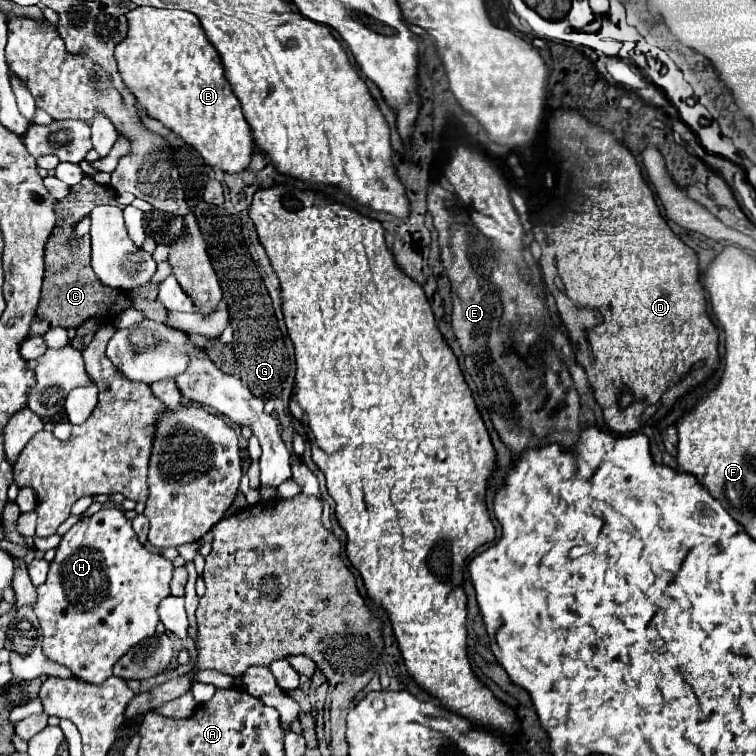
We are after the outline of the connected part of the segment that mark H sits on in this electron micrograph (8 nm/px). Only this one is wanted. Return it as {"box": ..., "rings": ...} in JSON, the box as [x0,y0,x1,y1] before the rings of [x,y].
{"box":[34,507,172,683],"rings":[[[102,507],[98,513],[90,515],[90,517],[84,517],[82,521],[78,521],[76,525],[72,525],[72,529],[62,537],[58,549],[56,549],[56,557],[54,561],[50,563],[50,573],[48,573],[48,579],[44,585],[38,587],[38,599],[36,599],[36,605],[34,605],[34,613],[40,621],[40,629],[42,629],[42,649],[44,649],[44,655],[48,655],[52,661],[68,667],[72,671],[72,675],[80,681],[86,681],[86,683],[102,683],[104,679],[108,679],[112,675],[112,667],[114,663],[132,647],[136,645],[138,641],[142,641],[144,637],[150,637],[154,635],[156,631],[156,625],[158,625],[158,603],[170,595],[170,589],[168,589],[168,583],[172,579],[172,561],[156,555],[156,553],[150,553],[136,537],[134,529],[132,529],[132,523],[130,519],[126,519],[124,511],[116,509],[116,507]]]}

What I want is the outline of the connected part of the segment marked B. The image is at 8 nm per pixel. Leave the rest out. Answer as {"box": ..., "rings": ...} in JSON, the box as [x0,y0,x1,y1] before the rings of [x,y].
{"box":[116,7,254,173],"rings":[[[136,7],[128,15],[128,35],[116,47],[116,61],[124,83],[132,89],[140,105],[152,119],[158,119],[164,127],[180,135],[188,145],[192,145],[204,159],[206,165],[222,169],[226,173],[242,173],[252,157],[254,139],[250,125],[244,119],[238,97],[234,95],[230,83],[224,77],[224,65],[206,39],[202,25],[194,13],[180,9],[154,9],[154,7]]]}

